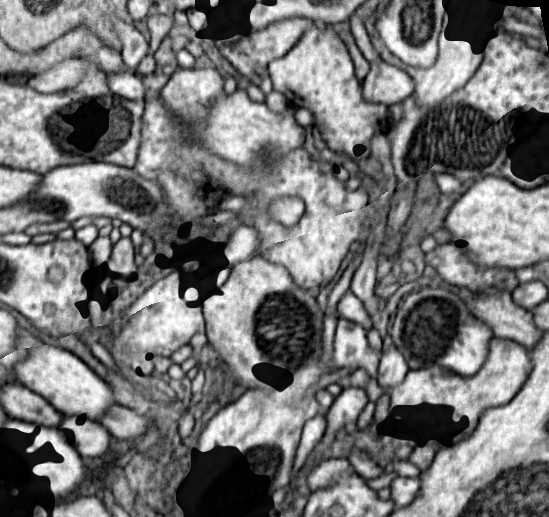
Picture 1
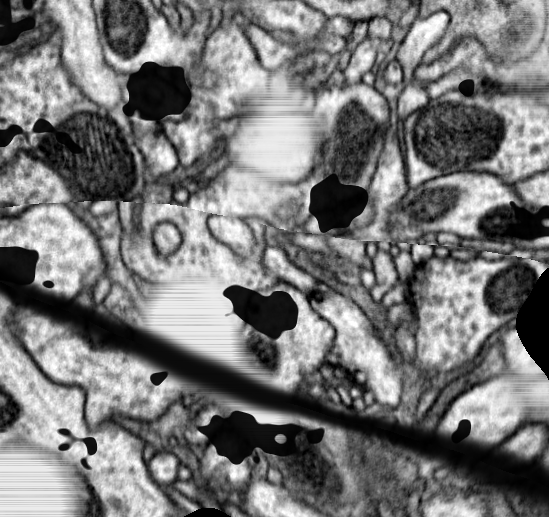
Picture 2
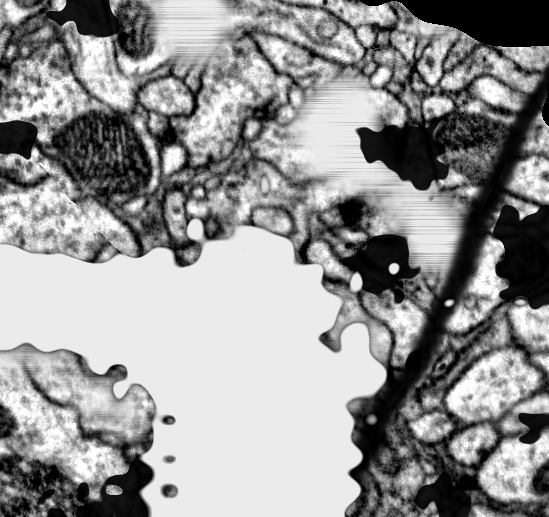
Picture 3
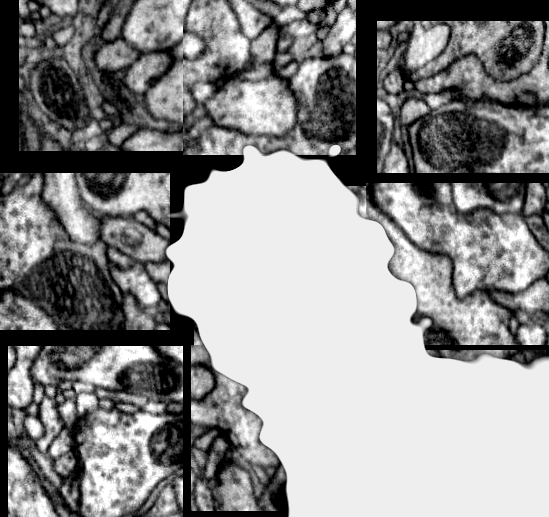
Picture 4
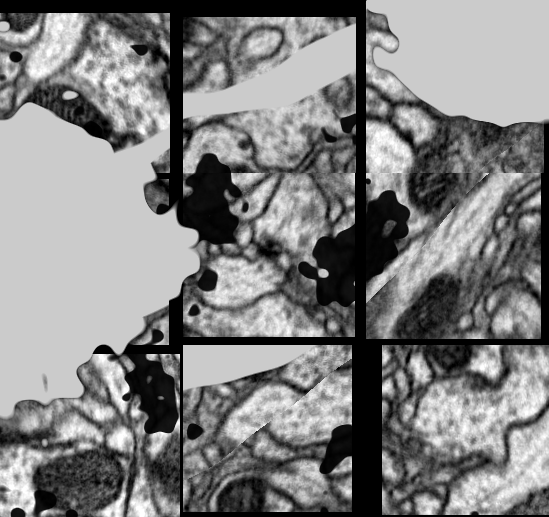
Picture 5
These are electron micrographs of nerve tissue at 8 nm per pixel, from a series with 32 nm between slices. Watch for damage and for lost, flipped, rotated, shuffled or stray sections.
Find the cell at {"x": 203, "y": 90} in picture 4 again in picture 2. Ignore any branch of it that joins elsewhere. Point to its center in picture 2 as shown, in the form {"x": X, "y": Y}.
{"x": 224, "y": 130}

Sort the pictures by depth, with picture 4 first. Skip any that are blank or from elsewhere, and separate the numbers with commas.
4, 2, 5, 3, 1

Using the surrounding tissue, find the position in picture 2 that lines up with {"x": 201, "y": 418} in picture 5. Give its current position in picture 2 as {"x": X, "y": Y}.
{"x": 117, "y": 243}

